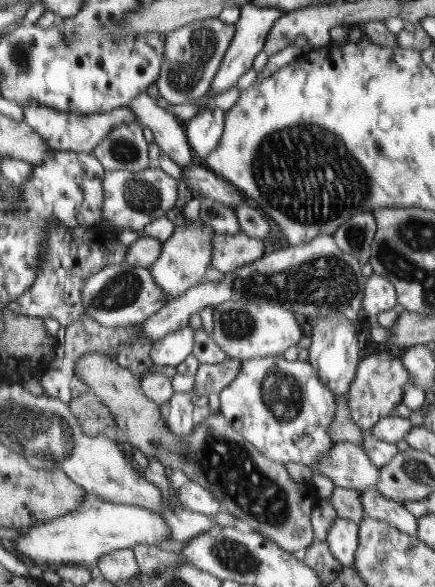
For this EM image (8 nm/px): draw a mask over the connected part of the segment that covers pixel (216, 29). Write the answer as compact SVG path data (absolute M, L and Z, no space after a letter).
M209 17L167 33L165 56L156 85L170 105L190 103L205 97L236 30L234 24L224 24L219 17Z

